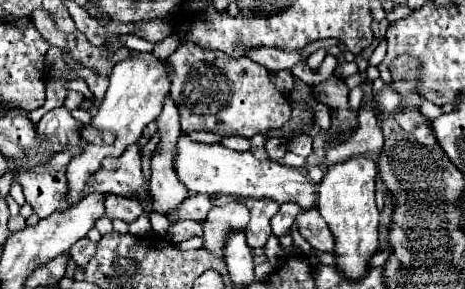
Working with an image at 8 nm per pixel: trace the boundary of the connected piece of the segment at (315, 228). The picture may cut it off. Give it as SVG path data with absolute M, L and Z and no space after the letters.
M318 209L302 211L298 217L298 229L300 235L318 251L332 251L334 249L334 237L326 225L326 221L320 217Z

